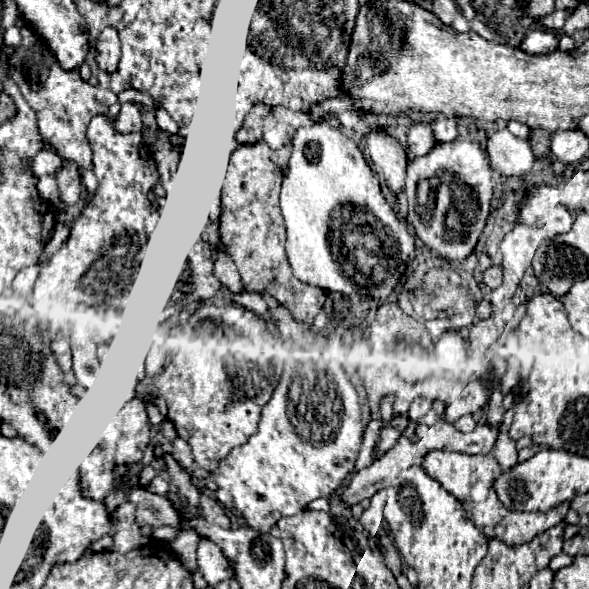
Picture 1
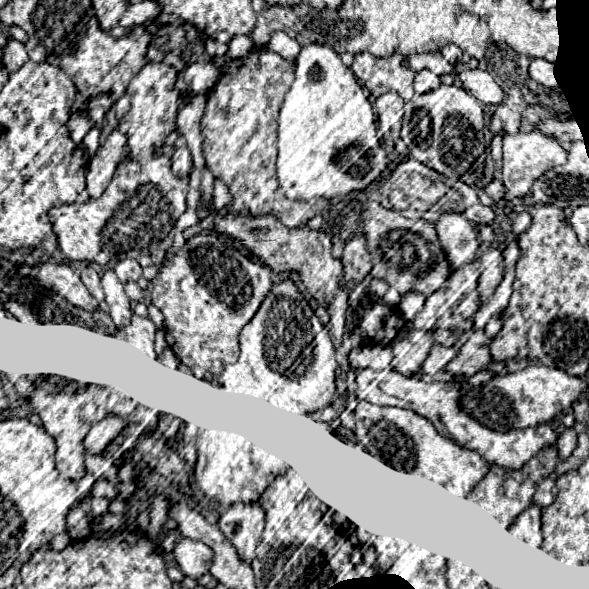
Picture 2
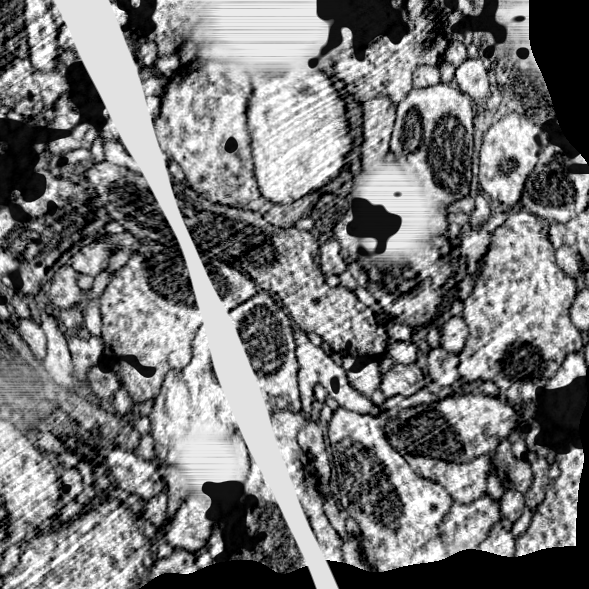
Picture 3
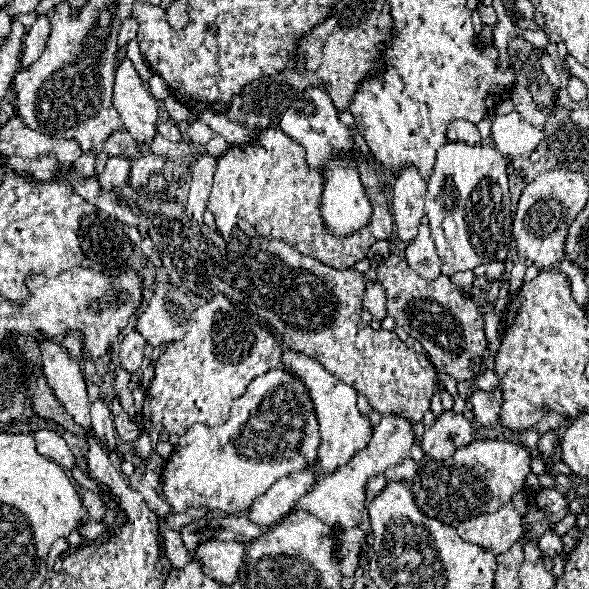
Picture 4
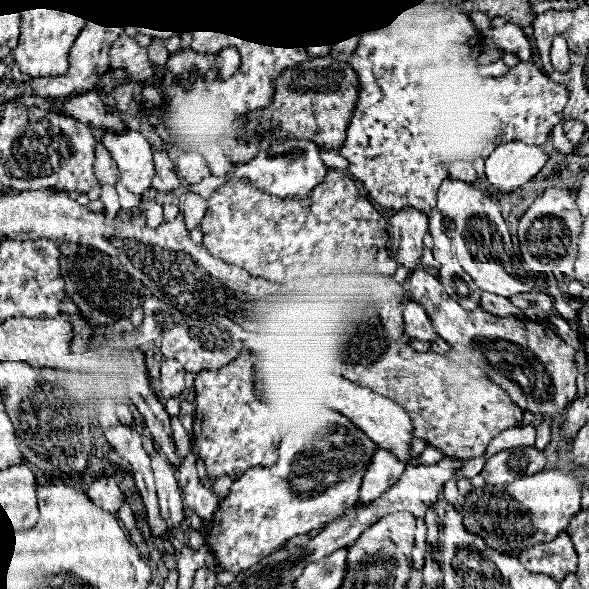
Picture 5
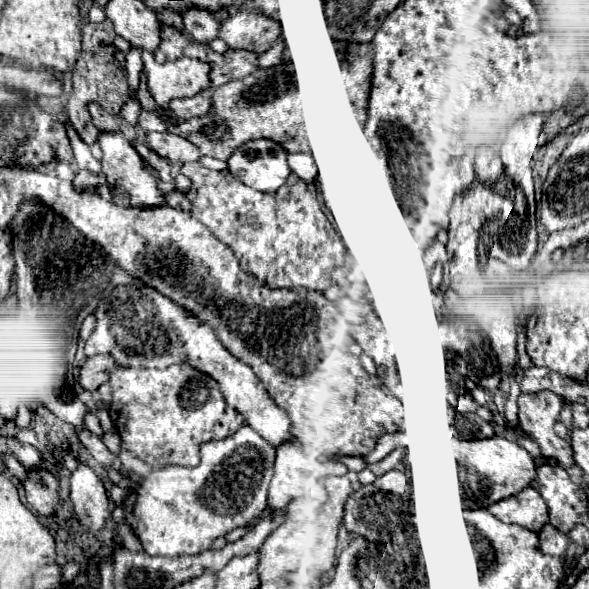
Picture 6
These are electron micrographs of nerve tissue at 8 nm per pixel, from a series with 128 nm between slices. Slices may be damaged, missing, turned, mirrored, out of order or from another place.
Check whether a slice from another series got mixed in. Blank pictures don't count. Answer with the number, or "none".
none

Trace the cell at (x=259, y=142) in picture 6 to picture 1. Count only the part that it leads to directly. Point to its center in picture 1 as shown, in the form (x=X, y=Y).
(x=326, y=171)

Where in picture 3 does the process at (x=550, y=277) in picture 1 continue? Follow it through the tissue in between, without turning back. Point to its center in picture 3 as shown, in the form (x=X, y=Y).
(x=558, y=190)

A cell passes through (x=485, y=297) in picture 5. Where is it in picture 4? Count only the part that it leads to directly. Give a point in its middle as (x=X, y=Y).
(x=464, y=280)

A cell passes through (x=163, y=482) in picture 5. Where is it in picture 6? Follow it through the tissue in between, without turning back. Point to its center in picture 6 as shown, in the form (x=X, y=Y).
(x=90, y=499)

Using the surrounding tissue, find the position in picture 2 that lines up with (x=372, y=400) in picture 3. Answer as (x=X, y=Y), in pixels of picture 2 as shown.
(x=410, y=390)

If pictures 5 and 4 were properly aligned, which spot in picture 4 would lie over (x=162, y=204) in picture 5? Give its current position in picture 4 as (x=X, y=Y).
(x=174, y=164)

